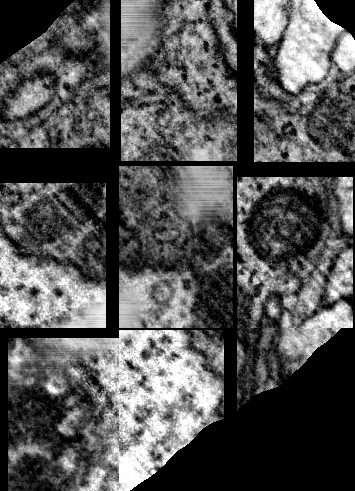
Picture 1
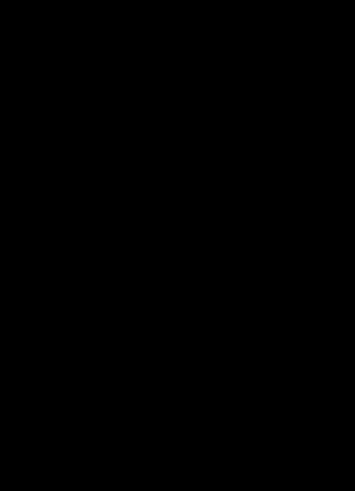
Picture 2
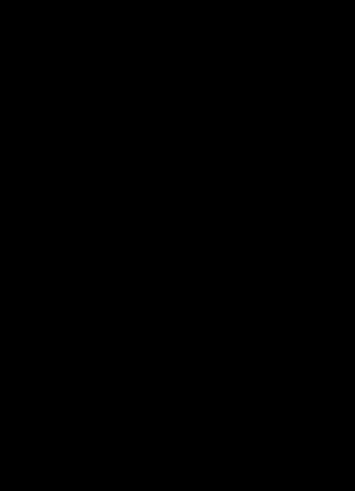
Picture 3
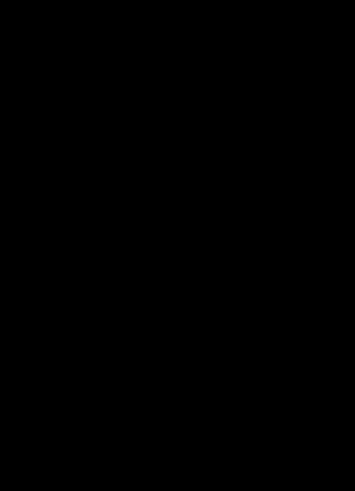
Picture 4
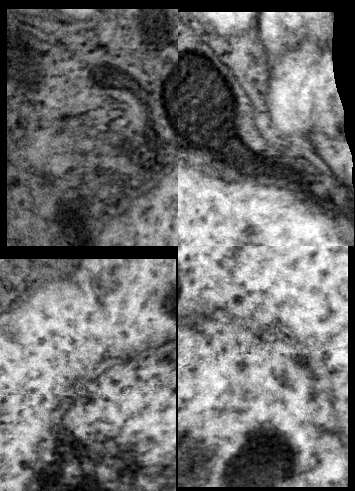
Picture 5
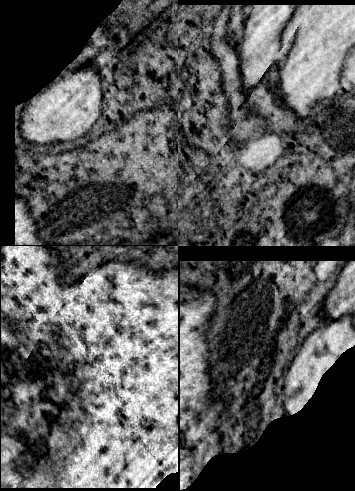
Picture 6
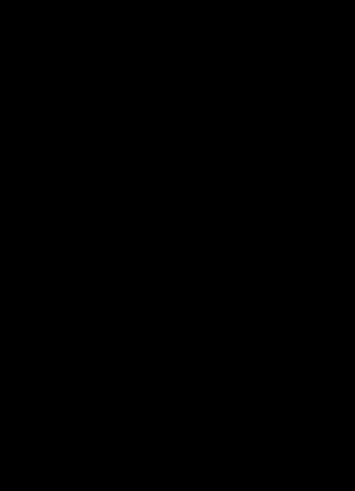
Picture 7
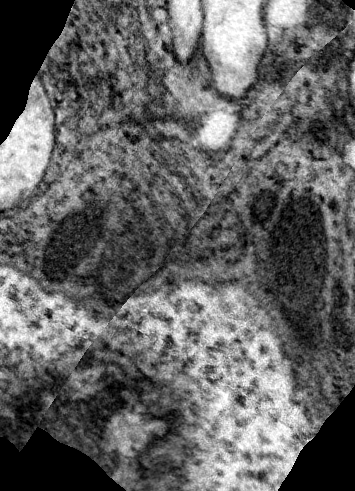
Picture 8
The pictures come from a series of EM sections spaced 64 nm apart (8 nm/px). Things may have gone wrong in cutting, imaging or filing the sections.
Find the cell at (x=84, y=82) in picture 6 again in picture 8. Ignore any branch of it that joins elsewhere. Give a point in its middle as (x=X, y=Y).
(x=14, y=164)

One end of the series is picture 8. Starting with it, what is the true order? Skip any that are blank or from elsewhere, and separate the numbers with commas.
8, 6, 1, 5

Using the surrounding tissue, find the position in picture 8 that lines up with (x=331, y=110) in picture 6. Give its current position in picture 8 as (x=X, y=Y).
(x=271, y=58)

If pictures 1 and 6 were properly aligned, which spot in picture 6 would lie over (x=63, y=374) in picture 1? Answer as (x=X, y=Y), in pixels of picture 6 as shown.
(x=63, y=337)

